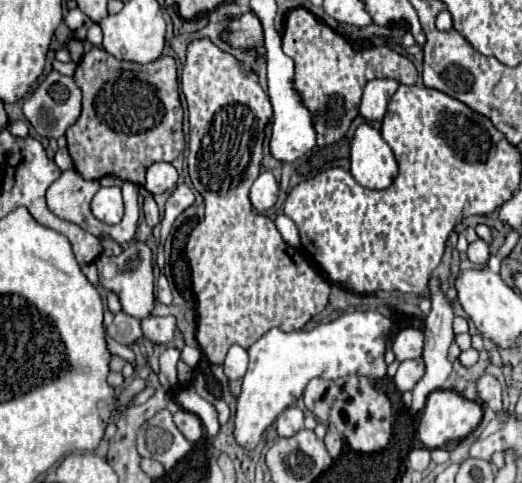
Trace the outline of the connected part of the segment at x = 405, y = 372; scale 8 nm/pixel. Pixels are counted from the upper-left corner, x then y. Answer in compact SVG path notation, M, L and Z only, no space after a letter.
M417 357L417 359L403 361L399 365L399 369L393 377L393 382L400 392L406 392L413 389L423 375L425 375L425 363L421 361L421 357Z

